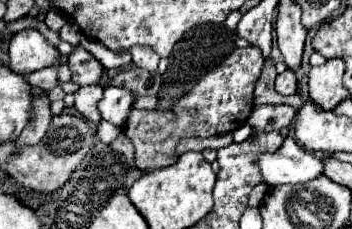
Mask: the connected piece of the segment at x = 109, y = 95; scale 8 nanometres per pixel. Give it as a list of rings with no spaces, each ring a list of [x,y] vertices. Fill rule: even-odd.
[[[105,87],[105,95],[99,101],[99,111],[105,121],[109,121],[117,127],[123,127],[131,105],[133,105],[133,95],[129,93],[129,89]]]

